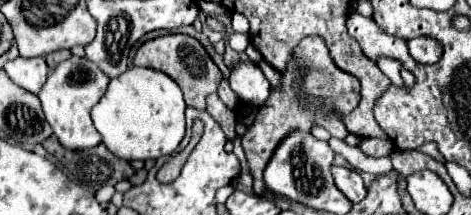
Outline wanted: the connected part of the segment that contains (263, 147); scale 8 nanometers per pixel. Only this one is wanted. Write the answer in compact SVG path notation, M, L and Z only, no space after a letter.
M304 37L292 49L288 67L280 75L280 87L270 87L270 97L264 101L264 105L258 107L256 121L242 135L242 147L254 177L256 195L266 189L262 173L272 159L272 153L278 149L280 141L292 133L292 129L304 129L310 133L314 125L320 125L332 137L344 139L348 129L344 127L342 117L356 109L360 103L360 81L356 81L356 77L350 73L342 73L342 69L334 65L332 57L328 57L328 47L322 37Z

